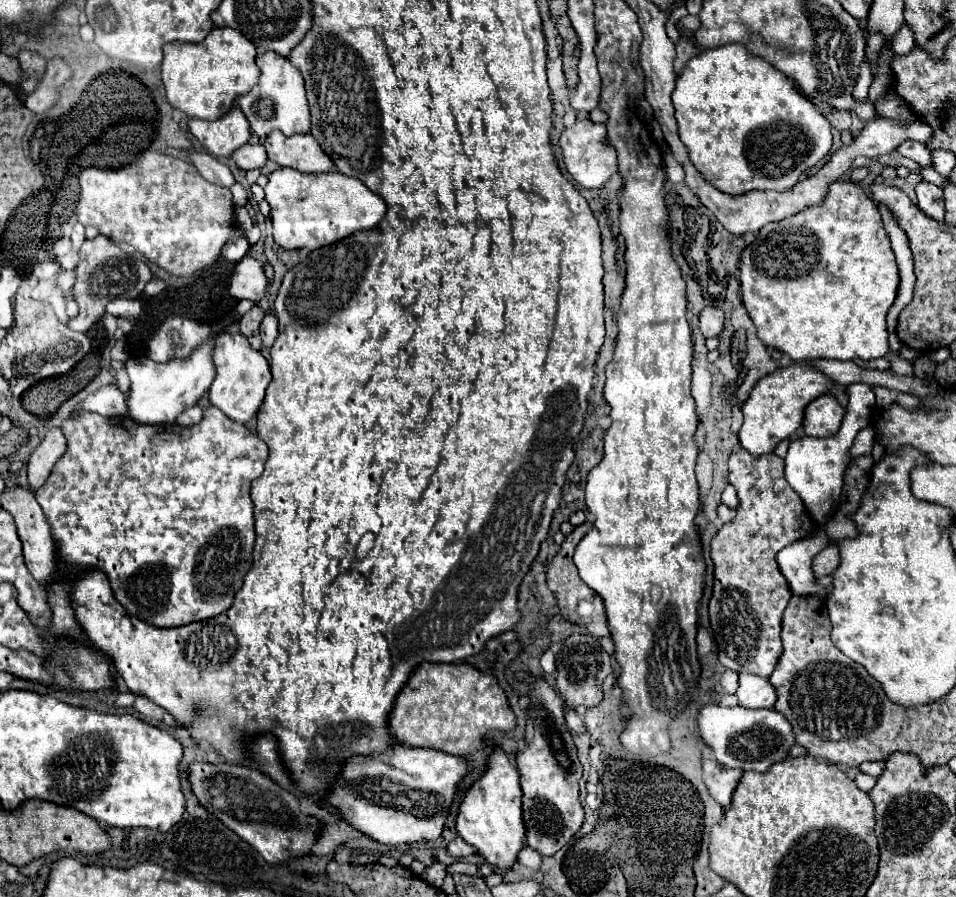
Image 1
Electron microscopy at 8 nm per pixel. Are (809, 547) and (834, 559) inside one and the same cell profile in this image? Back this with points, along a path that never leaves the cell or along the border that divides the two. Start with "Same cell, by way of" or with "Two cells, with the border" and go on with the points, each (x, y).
Two cells, with the border (817, 577), (813, 571), (814, 558), (824, 548), (826, 548), (826, 546), (831, 541)

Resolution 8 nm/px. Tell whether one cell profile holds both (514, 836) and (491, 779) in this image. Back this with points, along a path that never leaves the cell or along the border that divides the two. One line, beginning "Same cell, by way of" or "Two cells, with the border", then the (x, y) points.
Same cell, by way of (506, 835)

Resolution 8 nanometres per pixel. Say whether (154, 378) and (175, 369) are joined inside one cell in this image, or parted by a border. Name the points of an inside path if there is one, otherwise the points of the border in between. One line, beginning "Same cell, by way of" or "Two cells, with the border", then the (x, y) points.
Same cell, by way of (163, 381)

